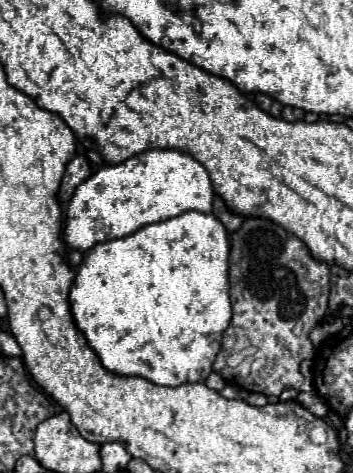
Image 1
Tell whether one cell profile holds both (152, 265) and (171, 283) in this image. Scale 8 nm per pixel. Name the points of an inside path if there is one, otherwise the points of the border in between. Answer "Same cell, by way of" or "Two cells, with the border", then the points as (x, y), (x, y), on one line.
Same cell, by way of (158, 279)

